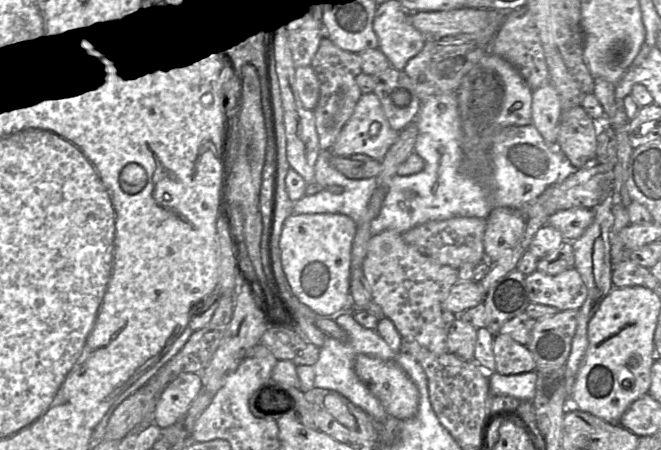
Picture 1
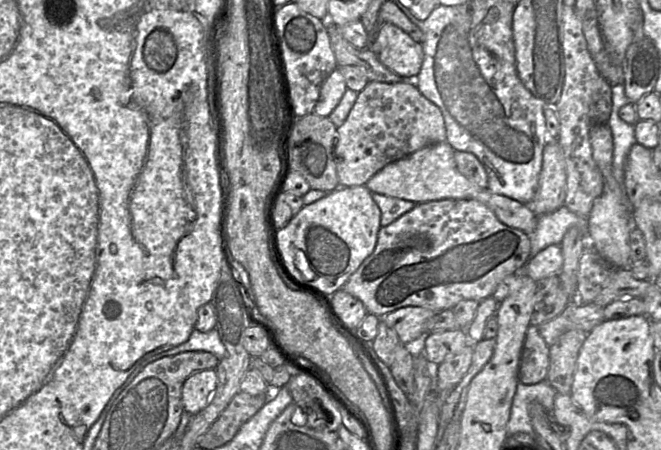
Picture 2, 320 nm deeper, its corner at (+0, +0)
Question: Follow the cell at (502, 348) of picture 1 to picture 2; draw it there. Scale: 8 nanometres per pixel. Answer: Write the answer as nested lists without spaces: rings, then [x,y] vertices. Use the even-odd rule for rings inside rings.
[[[530,325],[526,331],[521,353],[518,379],[525,385],[546,380],[549,367],[549,346],[539,333],[538,326]]]

